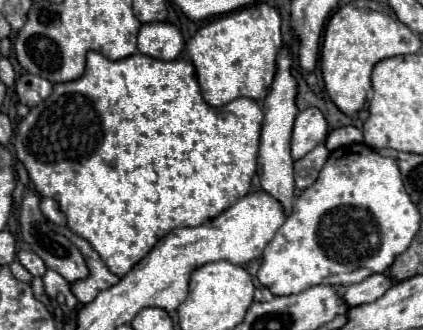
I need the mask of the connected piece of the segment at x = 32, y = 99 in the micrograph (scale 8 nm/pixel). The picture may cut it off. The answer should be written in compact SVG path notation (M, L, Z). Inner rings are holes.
M24 74L16 80L16 94L20 98L22 104L26 104L28 108L42 104L42 100L46 100L46 96L50 96L54 84L34 76L34 74Z

